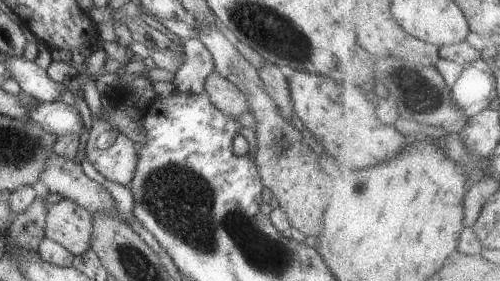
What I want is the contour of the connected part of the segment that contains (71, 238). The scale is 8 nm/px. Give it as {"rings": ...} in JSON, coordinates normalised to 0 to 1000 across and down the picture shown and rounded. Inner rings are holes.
{"rings":[[[128,705],[96,730],[88,843],[120,865],[148,911],[182,886],[186,762],[148,715]]]}

